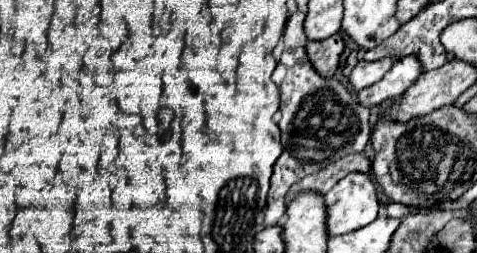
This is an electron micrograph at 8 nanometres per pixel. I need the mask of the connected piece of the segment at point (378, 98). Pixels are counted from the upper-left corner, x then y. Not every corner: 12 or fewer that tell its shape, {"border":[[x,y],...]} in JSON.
{"border":[[411,55],[371,87],[359,91],[359,103],[379,105],[397,97],[421,75],[421,63]]}

